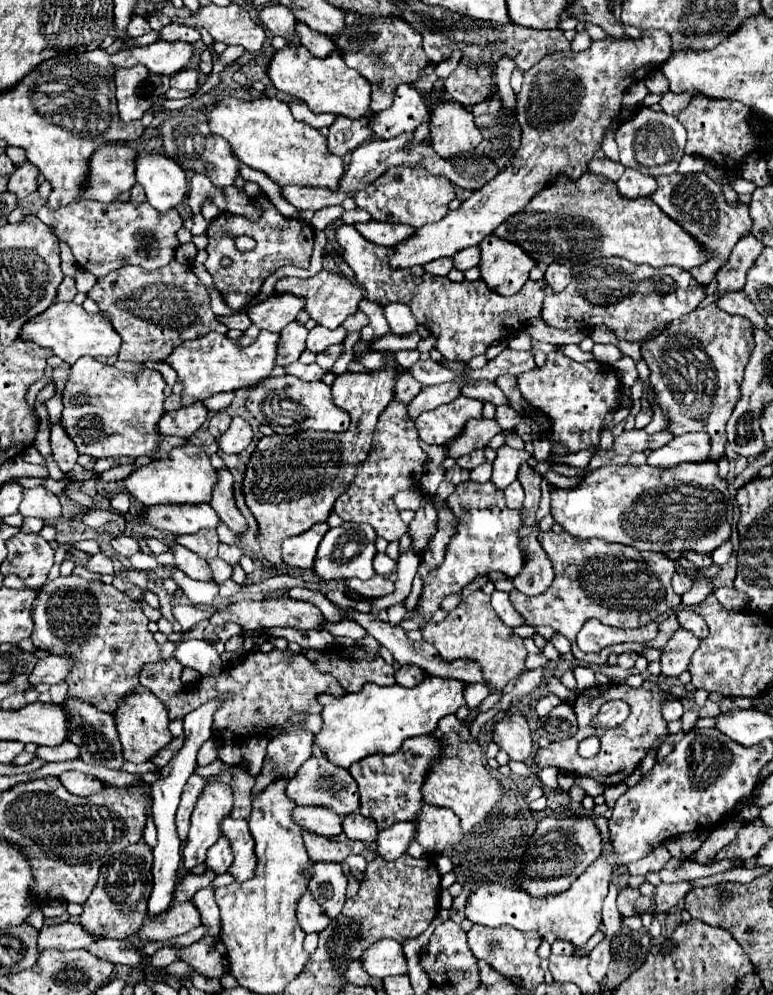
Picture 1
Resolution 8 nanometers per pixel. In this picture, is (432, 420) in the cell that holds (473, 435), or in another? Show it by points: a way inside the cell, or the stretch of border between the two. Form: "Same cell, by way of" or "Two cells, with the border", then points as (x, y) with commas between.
Two cells, with the border (445, 445), (451, 443), (452, 440), (459, 439), (472, 420), (483, 417)

